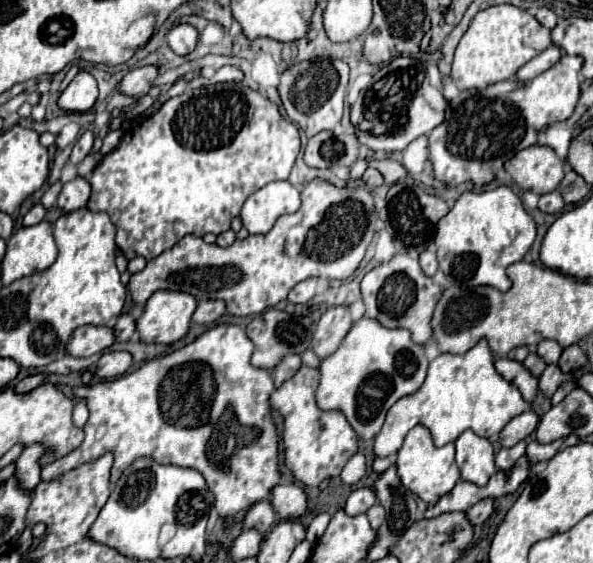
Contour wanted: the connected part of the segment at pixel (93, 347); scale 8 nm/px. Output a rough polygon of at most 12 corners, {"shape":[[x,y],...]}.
{"shape":[[85,325],[73,333],[69,353],[91,357],[115,343],[113,327]]}

